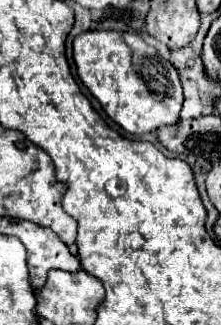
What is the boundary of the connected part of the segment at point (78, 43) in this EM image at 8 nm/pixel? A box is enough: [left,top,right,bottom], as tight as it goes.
[73,29,183,135]

